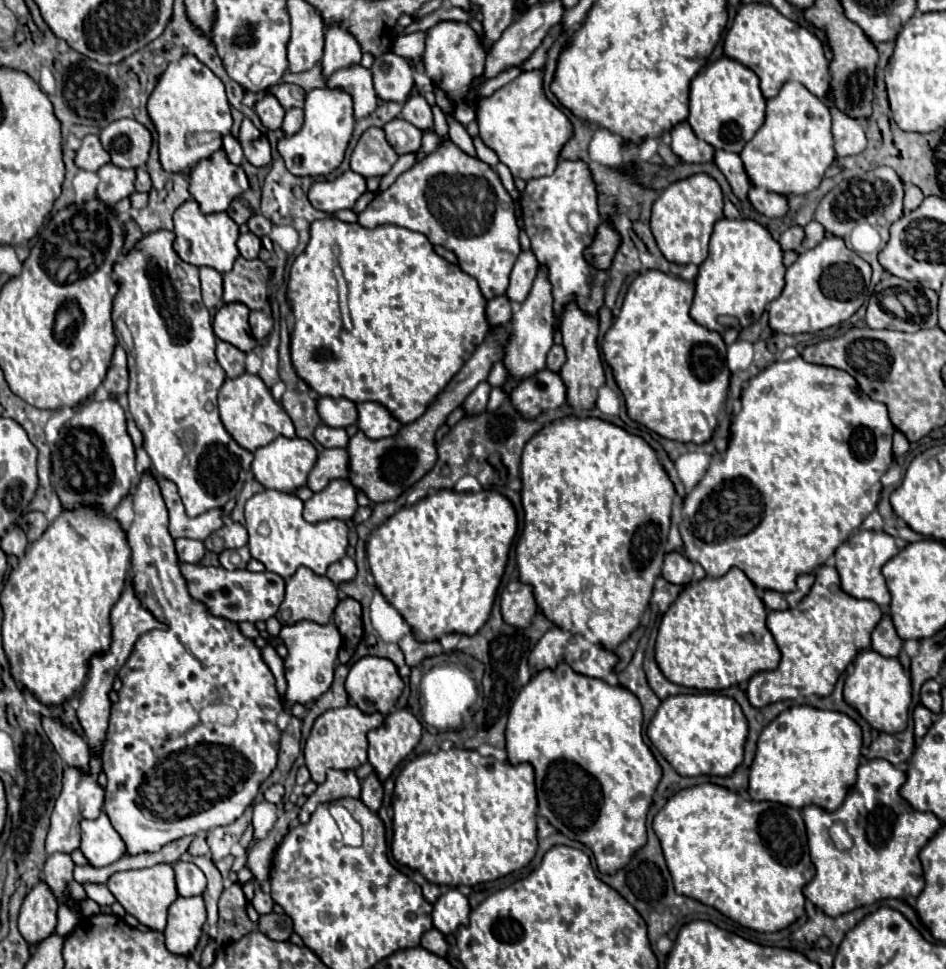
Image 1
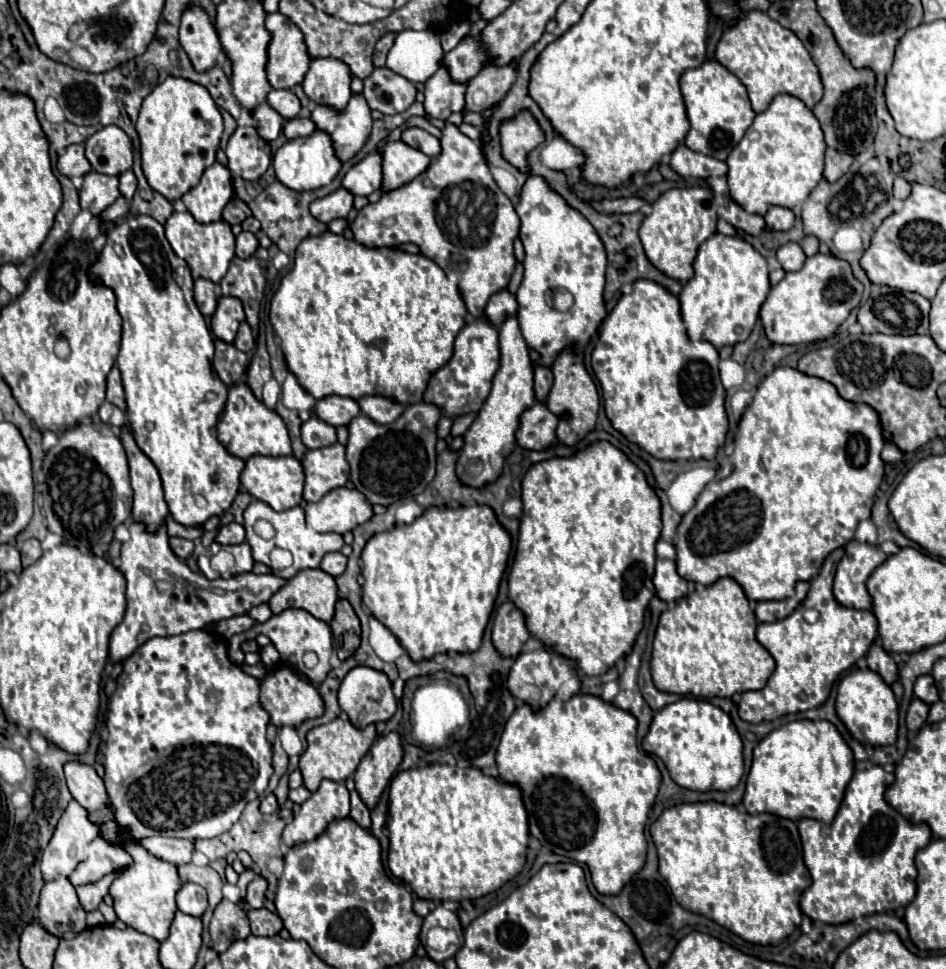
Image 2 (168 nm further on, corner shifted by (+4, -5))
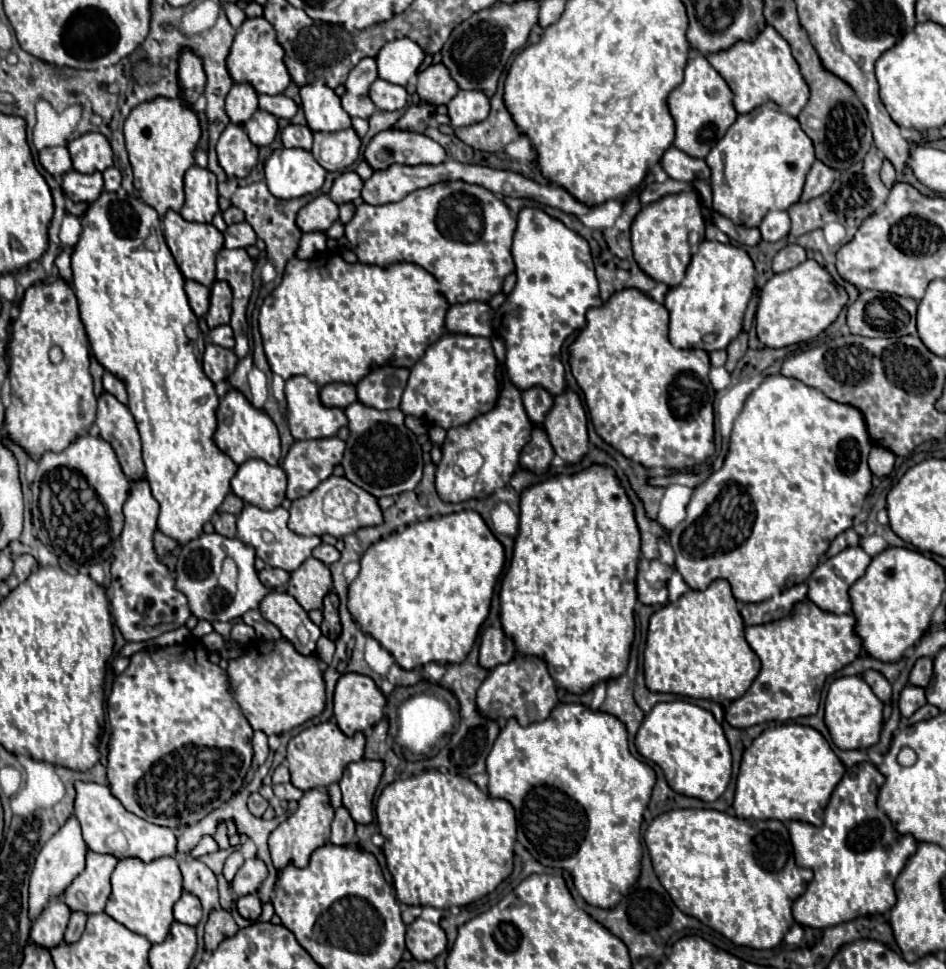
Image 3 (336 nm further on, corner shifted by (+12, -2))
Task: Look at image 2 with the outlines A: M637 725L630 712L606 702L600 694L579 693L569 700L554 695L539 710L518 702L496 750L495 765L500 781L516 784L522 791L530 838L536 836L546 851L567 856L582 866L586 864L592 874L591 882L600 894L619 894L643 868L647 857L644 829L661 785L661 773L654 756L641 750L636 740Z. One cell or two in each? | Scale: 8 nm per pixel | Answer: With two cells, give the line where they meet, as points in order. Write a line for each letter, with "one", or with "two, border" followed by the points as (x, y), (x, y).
A: one

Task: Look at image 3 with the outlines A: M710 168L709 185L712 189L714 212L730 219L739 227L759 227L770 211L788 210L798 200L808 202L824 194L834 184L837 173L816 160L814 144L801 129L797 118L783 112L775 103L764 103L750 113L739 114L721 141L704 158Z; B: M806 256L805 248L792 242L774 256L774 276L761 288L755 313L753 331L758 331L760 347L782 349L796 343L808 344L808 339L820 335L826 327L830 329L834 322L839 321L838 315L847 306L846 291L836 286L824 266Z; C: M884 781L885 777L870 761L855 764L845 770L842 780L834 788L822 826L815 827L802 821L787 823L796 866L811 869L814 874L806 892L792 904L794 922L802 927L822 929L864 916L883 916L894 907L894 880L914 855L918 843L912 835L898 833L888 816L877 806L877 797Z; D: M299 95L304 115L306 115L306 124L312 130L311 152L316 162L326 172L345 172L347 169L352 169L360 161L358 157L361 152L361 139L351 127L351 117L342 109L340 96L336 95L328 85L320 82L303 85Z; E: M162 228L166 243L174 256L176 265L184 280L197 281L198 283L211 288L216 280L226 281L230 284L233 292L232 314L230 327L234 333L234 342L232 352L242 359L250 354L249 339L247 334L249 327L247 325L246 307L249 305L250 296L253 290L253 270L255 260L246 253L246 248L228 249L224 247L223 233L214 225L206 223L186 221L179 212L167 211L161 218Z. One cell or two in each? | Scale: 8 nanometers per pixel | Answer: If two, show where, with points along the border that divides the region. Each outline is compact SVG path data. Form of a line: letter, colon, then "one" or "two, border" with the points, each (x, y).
A: two, border (815, 159), (803, 182), (799, 200)
B: two, border (806, 260), (792, 268), (774, 274)
C: one
D: two, border (350, 126), (333, 132), (317, 131), (313, 134)
E: two, border (223, 246), (216, 253), (215, 257), (216, 279)

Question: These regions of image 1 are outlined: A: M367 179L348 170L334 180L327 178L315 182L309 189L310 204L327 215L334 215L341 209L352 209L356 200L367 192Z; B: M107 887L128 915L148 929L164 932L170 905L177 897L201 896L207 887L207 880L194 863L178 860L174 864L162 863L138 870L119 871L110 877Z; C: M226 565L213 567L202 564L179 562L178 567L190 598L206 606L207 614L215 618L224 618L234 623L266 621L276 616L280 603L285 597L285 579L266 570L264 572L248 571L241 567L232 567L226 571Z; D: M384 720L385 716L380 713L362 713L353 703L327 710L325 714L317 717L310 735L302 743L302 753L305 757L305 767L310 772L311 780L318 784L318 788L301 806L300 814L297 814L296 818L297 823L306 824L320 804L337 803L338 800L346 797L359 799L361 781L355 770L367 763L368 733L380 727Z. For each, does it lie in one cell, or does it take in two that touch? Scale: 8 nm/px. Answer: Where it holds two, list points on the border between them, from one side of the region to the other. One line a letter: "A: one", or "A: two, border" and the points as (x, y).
A: one
B: two, border (172, 864), (174, 882), (179, 896)
C: one
D: two, border (354, 771), (351, 769), (330, 768), (326, 772), (325, 778), (318, 784)

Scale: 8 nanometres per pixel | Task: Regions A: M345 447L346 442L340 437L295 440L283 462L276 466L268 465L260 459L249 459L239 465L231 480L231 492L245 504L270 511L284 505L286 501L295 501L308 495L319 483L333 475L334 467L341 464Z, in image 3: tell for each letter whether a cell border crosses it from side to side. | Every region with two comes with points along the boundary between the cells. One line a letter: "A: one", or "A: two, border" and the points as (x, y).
A: two, border (280, 463), (286, 478), (286, 500)

